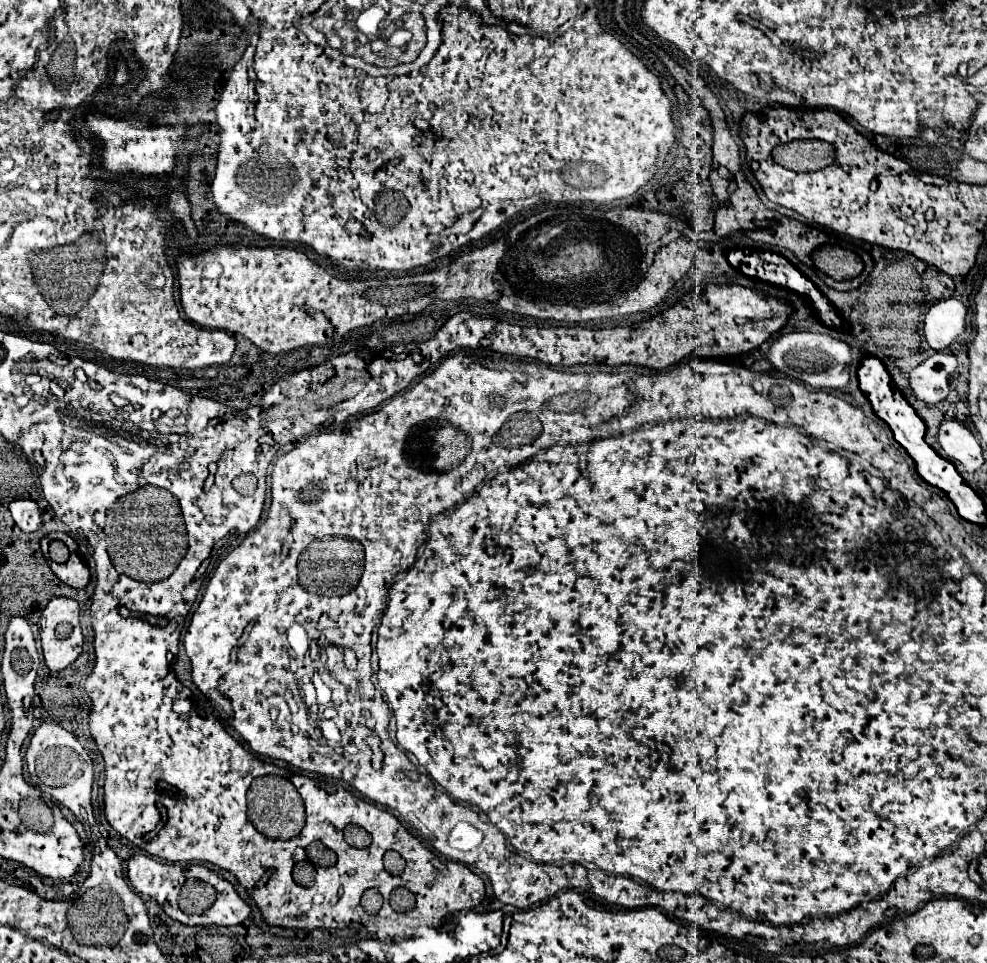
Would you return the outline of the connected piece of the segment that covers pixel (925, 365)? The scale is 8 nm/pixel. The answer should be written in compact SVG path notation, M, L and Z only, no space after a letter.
M939 353L925 359L917 365L911 375L909 383L917 399L925 403L939 403L949 393L949 377L957 369L957 359L949 353Z

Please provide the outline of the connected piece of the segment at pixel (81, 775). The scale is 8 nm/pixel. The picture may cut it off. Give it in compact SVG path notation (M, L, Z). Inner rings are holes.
M43 723L33 735L27 749L27 767L31 773L31 783L37 785L47 795L55 797L61 805L71 809L75 817L85 825L85 829L95 827L95 815L91 805L93 787L93 761L79 739L55 723Z

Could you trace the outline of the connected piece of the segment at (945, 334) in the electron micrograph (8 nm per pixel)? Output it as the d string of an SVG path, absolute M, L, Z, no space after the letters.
M939 299L923 319L923 333L931 349L947 349L965 329L967 307L959 299Z

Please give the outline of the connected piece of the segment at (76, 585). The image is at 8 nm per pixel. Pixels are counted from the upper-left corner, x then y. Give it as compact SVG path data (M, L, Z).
M77 551L71 553L67 563L49 563L51 571L57 575L59 581L63 581L65 585L73 587L73 589L85 589L89 585L91 579L91 571L89 567L81 561L81 557L77 555Z

